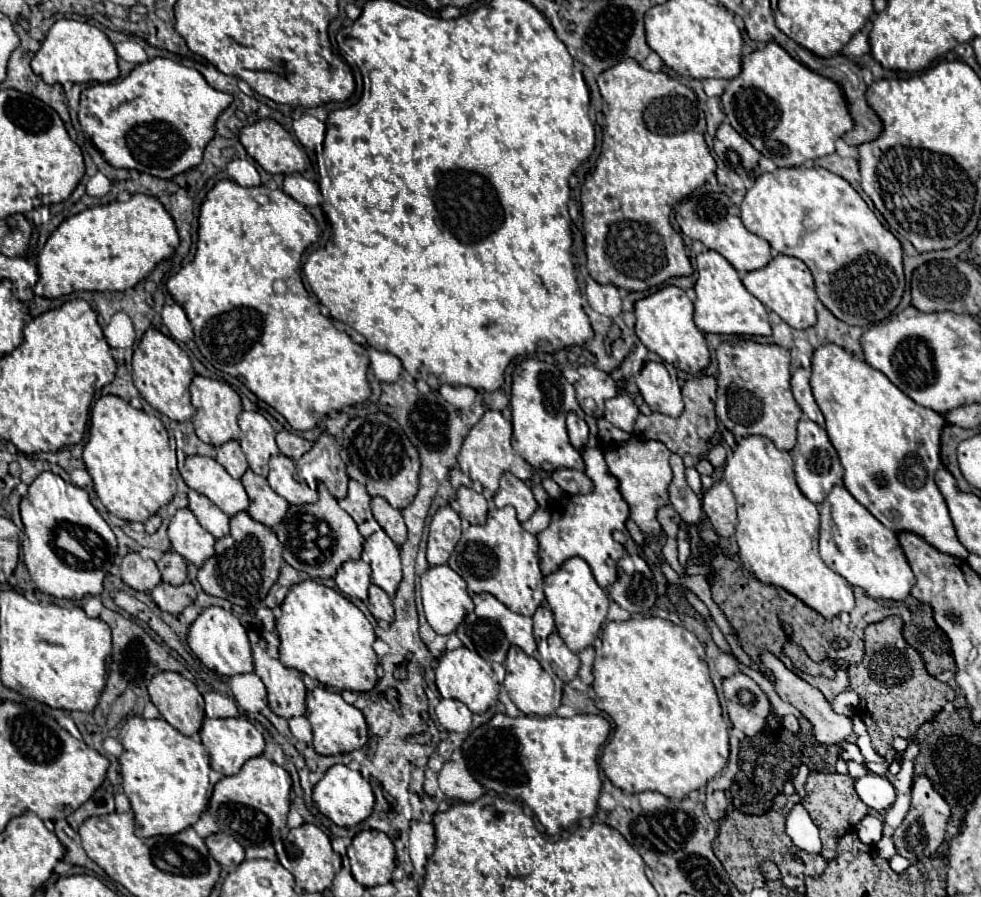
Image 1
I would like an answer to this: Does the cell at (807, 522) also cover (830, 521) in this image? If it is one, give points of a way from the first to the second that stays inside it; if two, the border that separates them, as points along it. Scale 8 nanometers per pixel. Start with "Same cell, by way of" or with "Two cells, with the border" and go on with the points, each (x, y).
Two cells, with the border (818, 505), (820, 512), (818, 549), (821, 558), (831, 570), (841, 574), (853, 587)

